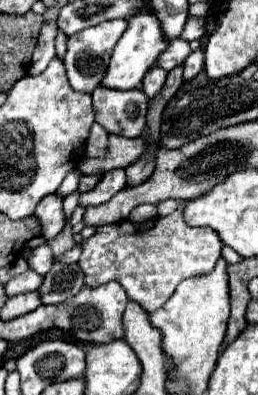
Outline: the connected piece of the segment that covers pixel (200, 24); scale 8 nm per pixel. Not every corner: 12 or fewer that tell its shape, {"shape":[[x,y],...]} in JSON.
{"shape":[[187,19],[181,37],[201,39],[207,31],[205,19]]}

